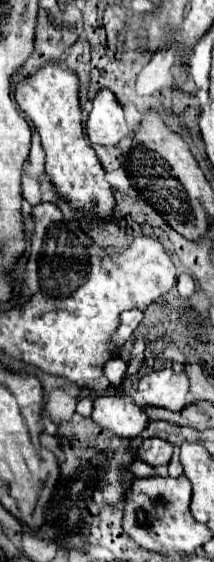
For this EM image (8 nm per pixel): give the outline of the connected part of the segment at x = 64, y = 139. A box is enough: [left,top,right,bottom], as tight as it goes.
[16,59,114,219]

